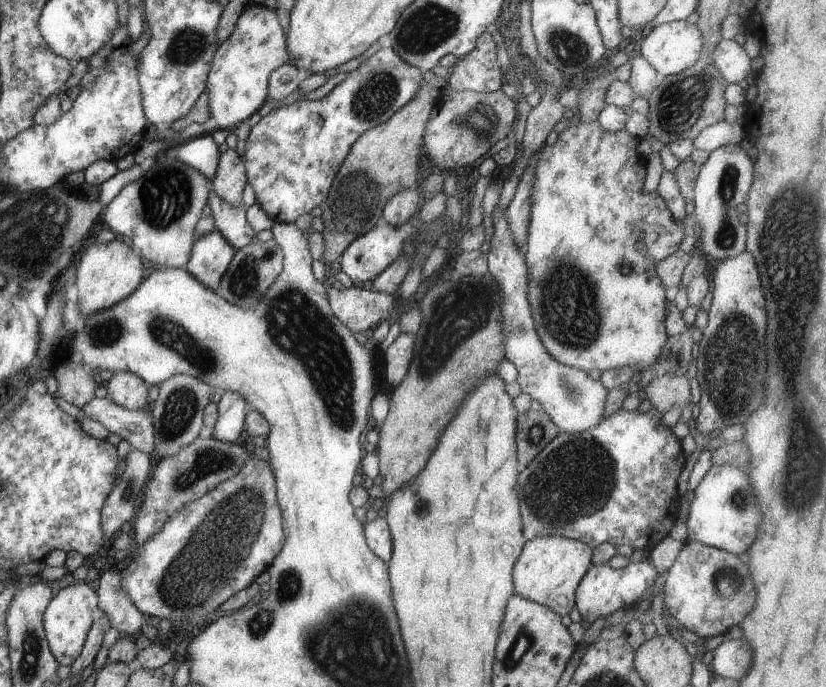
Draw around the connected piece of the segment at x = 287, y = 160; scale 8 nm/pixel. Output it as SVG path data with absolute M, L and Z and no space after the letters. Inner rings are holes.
M383 45L321 100L300 99L289 107L272 107L264 113L259 123L250 130L246 149L240 154L245 164L247 182L255 190L256 202L269 218L279 223L294 223L298 216L310 213L316 206L324 206L330 187L354 142L408 104L423 82L422 75L419 68L402 60L390 45Z

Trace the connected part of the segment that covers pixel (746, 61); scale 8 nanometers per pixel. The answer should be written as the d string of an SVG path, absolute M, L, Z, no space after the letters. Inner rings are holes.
M722 38L714 51L714 60L718 70L730 85L732 83L745 85L746 77L752 70L752 59L743 46L735 40Z

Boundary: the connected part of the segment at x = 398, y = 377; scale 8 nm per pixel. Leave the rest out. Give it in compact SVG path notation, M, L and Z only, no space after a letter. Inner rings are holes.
M401 332L385 351L384 373L380 377L384 378L388 388L394 389L406 376L412 362L415 342L415 334Z

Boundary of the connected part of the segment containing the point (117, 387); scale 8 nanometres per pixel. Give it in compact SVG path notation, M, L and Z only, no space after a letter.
M118 371L106 386L107 396L114 404L131 411L148 410L149 387L143 378L131 372Z

